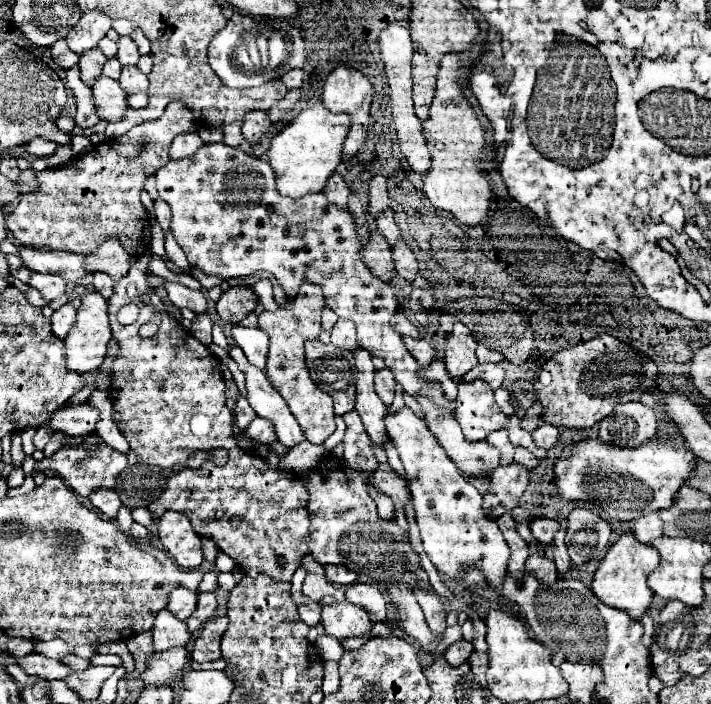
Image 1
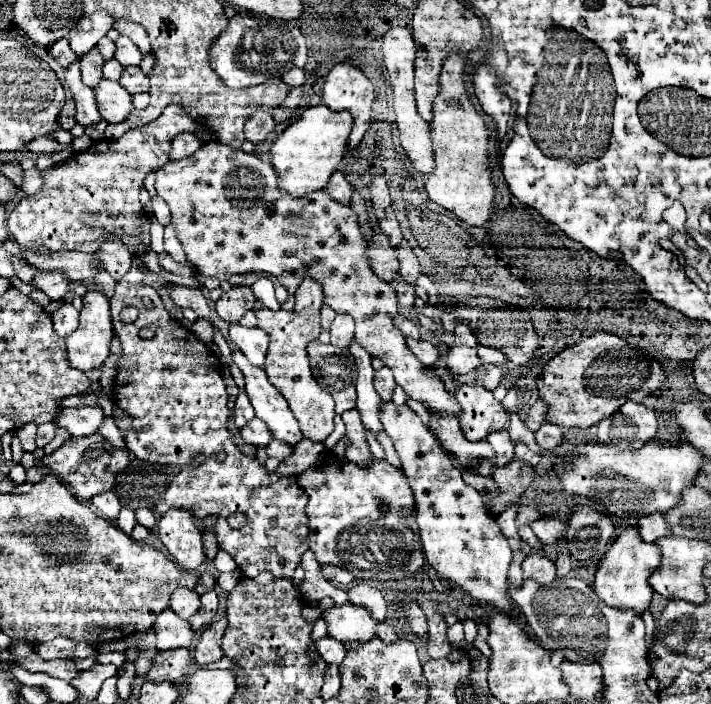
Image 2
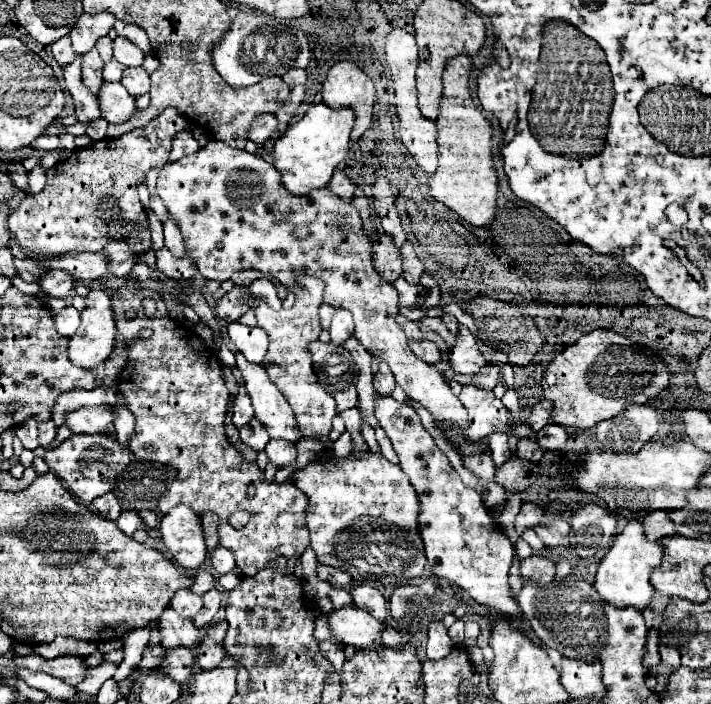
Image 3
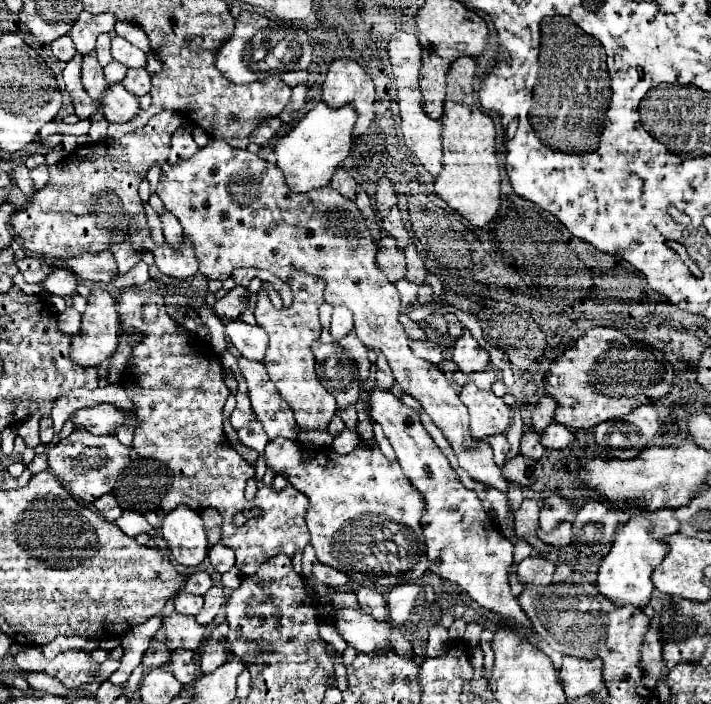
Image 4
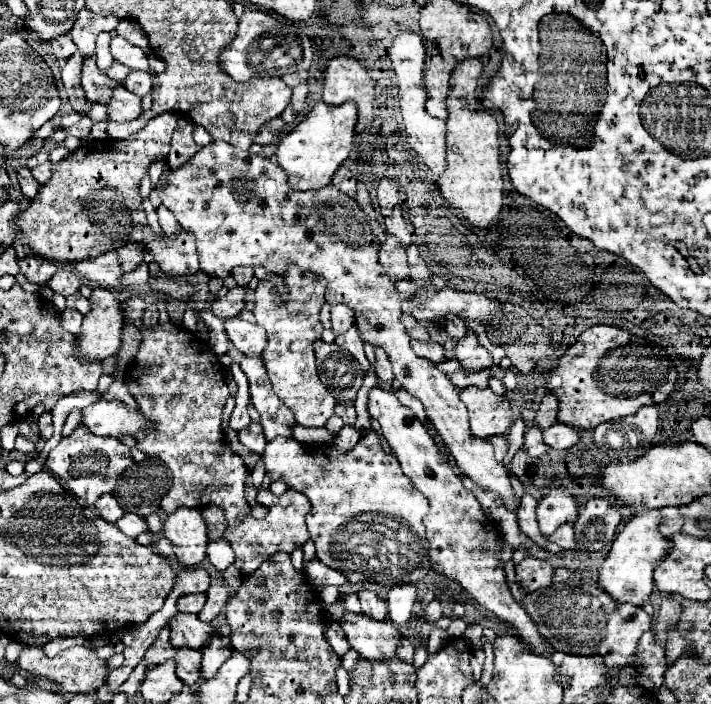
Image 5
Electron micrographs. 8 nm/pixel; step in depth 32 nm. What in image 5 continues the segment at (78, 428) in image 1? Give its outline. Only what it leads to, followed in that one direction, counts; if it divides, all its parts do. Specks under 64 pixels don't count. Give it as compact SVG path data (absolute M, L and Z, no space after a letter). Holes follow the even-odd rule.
M98 400L96 404L80 410L80 424L88 426L92 434L96 436L114 436L120 434L136 434L142 430L142 416L138 416L138 408L128 408L122 402L108 402Z

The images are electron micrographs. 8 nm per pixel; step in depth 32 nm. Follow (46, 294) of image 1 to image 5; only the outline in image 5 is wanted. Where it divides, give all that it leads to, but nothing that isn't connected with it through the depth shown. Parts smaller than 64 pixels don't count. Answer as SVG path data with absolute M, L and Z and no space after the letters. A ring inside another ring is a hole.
M58 268L56 274L46 282L46 286L62 296L74 296L74 294L80 296L80 292L78 292L80 278L68 268Z

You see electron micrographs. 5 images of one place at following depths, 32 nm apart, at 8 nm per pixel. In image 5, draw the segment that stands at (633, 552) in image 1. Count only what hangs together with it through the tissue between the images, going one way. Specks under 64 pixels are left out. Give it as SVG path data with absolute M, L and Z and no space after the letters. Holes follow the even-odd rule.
M644 510L618 532L612 542L612 548L598 570L598 588L604 590L612 600L630 602L634 606L642 606L648 602L654 590L654 568L670 554L670 540L658 536L658 510Z

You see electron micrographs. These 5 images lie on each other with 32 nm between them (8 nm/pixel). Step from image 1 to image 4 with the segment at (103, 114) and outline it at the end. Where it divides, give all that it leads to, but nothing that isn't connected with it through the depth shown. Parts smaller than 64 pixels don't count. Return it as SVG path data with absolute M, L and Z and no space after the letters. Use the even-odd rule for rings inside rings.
M110 84L100 100L100 106L104 110L104 118L108 122L128 122L138 114L138 98L130 92L126 92L126 88L122 84Z

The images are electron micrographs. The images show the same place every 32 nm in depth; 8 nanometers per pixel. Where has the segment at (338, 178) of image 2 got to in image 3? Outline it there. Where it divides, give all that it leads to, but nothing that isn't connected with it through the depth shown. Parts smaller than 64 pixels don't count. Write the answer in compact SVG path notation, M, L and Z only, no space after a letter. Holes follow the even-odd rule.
M336 170L334 176L328 182L328 188L332 190L334 196L338 196L342 200L352 200L352 194L354 194L356 186L350 182L350 178L342 170Z

